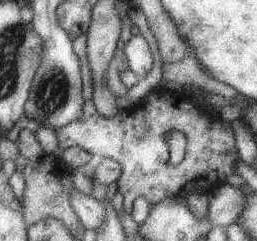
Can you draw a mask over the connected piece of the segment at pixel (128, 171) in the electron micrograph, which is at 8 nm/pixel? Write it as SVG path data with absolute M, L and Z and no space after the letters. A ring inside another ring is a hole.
M159 88L141 102L122 109L115 118L103 116L94 99L88 100L79 120L57 130L63 150L80 146L98 160L121 161L124 171L118 183L125 198L125 210L132 213L139 197L147 197L155 204L196 192L211 193L225 183L226 176L236 173L241 156L231 122L226 122L213 108L207 111L206 106L197 104L187 94L177 99L175 92ZM172 130L185 133L189 139L187 156L178 165L172 163L172 148L166 140Z

